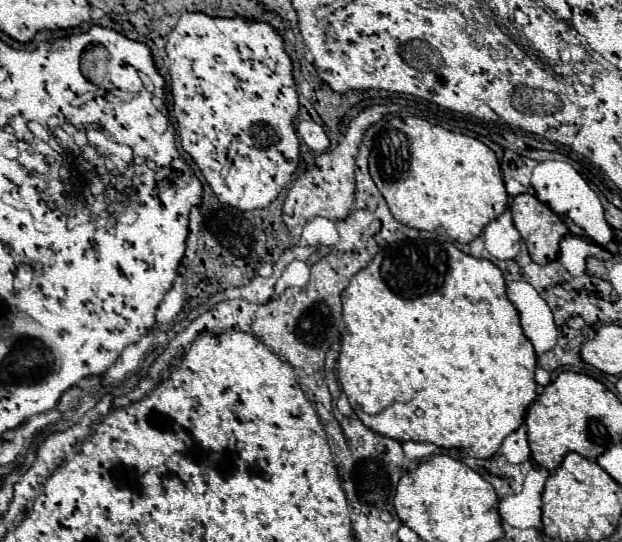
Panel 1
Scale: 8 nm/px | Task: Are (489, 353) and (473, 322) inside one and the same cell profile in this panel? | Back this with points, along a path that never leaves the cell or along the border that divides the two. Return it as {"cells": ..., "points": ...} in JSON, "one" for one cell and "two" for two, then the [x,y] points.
{"cells":"one","points":[[480,337]]}

